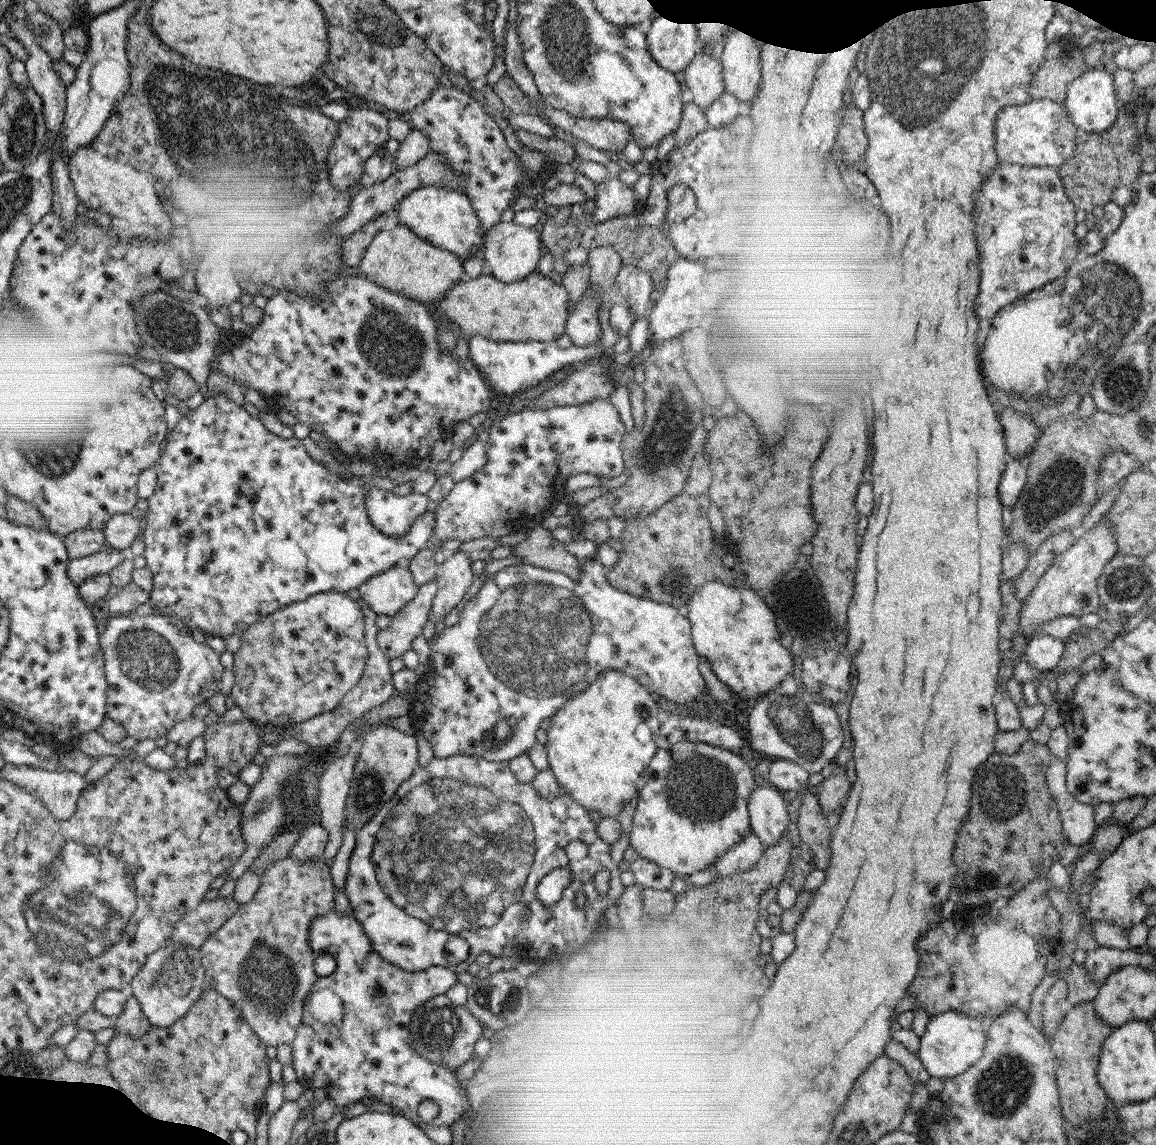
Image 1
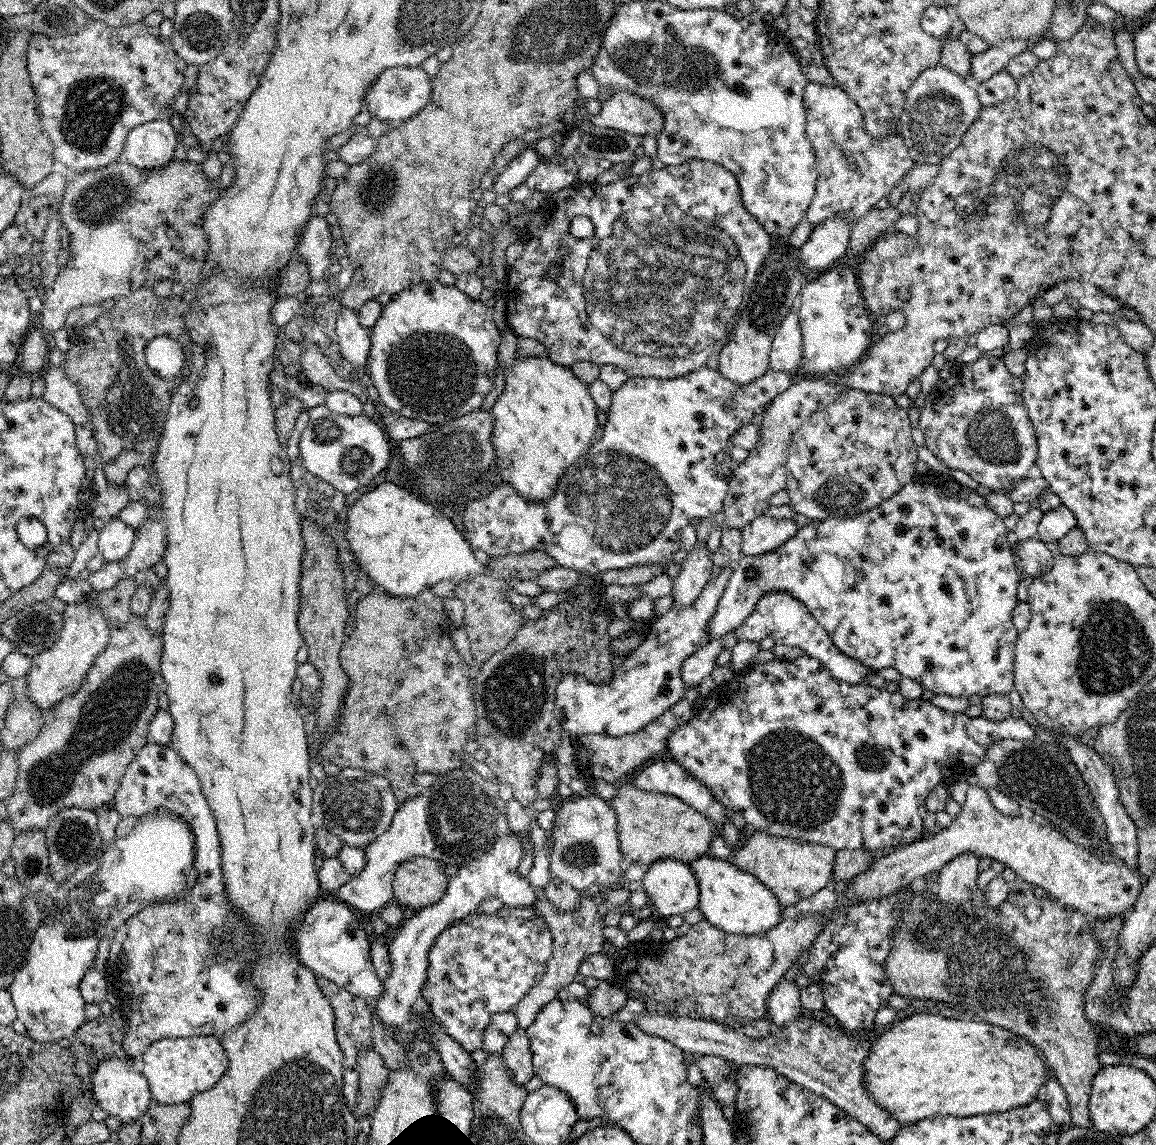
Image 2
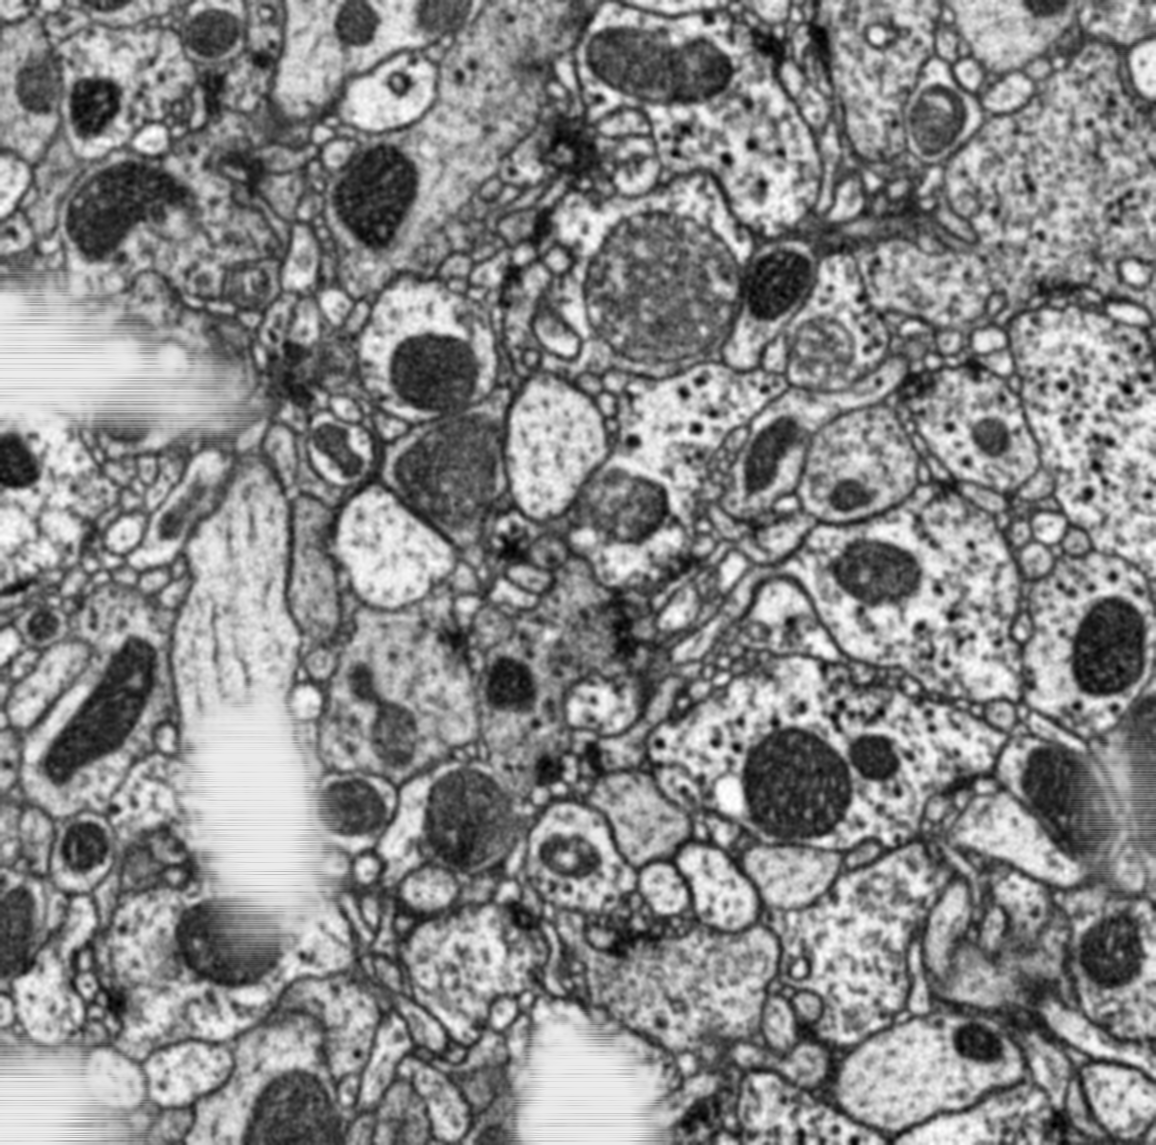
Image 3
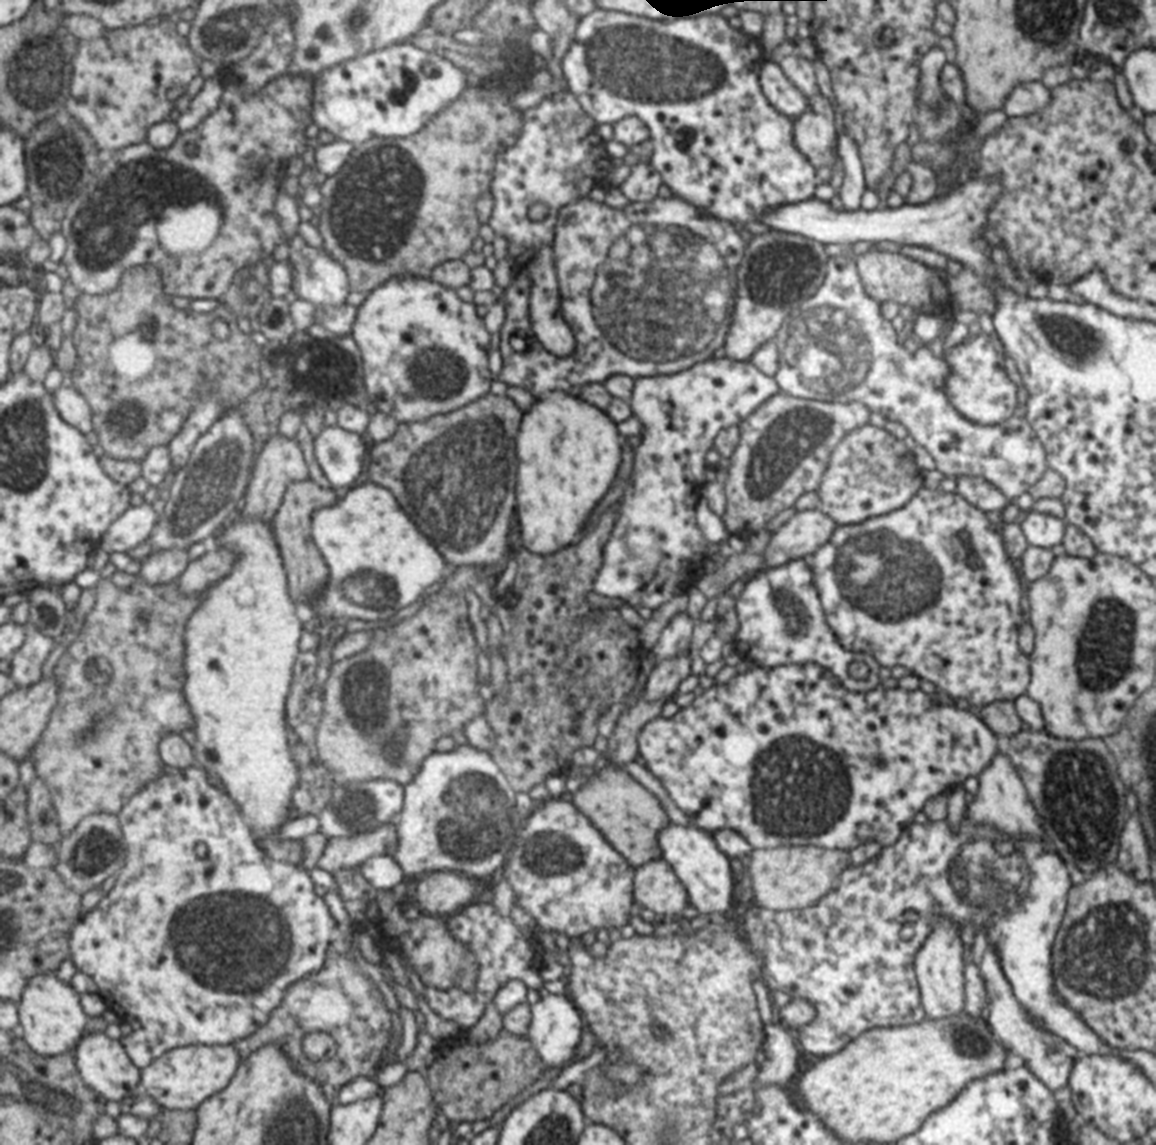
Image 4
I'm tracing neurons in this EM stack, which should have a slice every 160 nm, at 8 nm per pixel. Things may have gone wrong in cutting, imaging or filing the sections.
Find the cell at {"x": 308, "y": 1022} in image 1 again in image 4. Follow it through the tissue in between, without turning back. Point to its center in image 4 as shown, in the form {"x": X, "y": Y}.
{"x": 695, "y": 81}

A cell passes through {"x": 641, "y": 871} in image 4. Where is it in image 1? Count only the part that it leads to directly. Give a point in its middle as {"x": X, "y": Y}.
{"x": 511, "y": 251}

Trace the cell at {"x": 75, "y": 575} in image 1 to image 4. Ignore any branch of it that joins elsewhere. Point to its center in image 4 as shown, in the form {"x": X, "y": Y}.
{"x": 1040, "y": 530}

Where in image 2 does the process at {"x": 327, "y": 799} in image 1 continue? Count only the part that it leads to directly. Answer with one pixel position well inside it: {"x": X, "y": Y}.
{"x": 787, "y": 352}

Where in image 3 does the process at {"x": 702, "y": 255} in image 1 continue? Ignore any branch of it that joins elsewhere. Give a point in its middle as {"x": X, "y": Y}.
{"x": 458, "y": 965}

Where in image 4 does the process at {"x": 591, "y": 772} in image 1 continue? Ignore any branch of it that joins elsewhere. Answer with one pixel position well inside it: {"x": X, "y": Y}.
{"x": 569, "y": 450}

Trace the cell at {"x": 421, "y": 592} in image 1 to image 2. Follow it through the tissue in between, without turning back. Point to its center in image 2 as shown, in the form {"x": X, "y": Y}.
{"x": 764, "y": 473}

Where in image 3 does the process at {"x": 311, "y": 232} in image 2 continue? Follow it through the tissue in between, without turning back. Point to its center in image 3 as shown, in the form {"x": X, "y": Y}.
{"x": 300, "y": 270}

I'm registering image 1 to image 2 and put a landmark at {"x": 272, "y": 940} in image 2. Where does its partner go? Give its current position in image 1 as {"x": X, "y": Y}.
{"x": 927, "y": 246}

